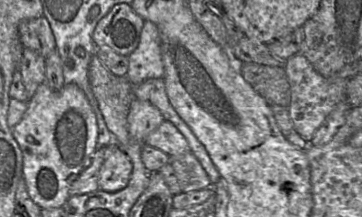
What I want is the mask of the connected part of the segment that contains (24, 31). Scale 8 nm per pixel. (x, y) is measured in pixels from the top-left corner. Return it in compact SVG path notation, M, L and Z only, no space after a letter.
M43 16L26 19L19 24L19 36L23 48L31 49L47 58L56 50L56 41L48 20Z

